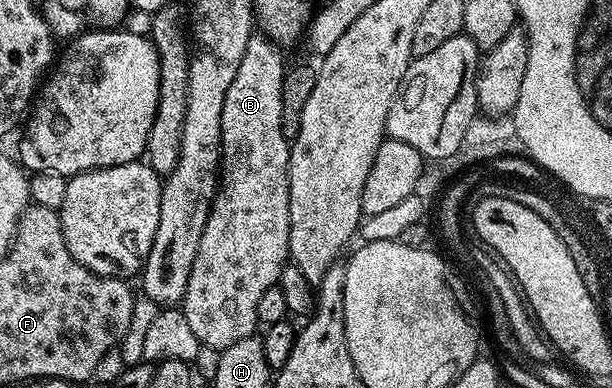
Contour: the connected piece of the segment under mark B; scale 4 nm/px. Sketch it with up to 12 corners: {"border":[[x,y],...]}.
{"border":[[247,41],[179,307],[202,348],[258,330],[289,257],[282,48]]}

